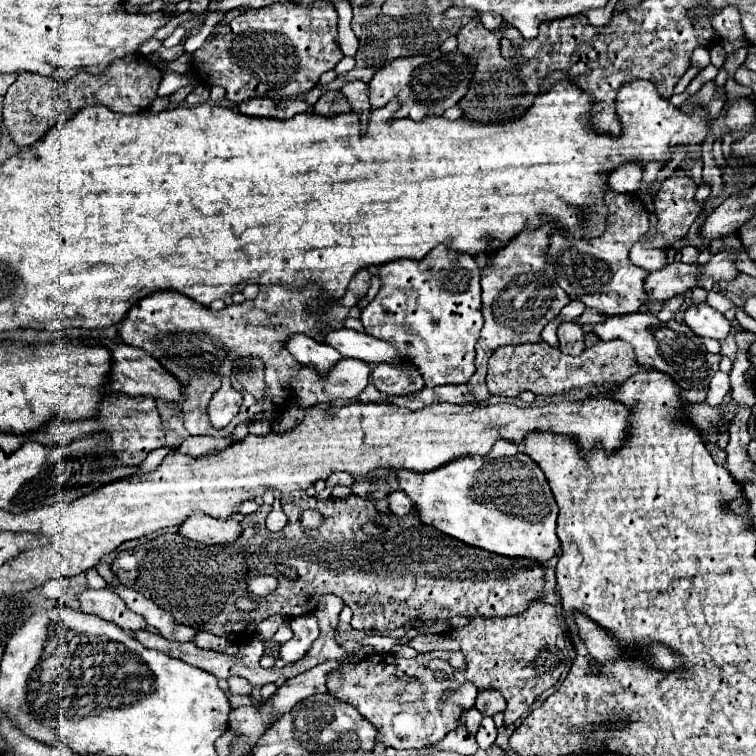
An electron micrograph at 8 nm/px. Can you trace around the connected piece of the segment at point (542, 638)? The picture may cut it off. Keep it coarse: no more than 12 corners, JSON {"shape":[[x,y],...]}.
{"shape":[[556,605],[474,617],[418,635],[420,653],[462,651],[464,677],[516,723],[566,671]]}

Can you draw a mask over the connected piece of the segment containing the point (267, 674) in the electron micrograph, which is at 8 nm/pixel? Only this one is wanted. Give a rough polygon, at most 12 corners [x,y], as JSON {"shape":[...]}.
{"shape":[[150,629],[134,631],[144,647],[254,687],[280,679],[280,669],[258,665],[264,641],[240,645],[238,655],[168,641]]}

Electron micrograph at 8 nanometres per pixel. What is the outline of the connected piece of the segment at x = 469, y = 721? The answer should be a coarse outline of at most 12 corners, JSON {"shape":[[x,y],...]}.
{"shape":[[475,707],[465,712],[466,728],[476,735],[482,721],[482,713]]}

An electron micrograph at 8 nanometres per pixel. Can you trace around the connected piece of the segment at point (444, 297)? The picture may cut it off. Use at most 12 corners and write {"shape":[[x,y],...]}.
{"shape":[[438,245],[378,267],[364,331],[428,387],[474,373],[480,267]]}

